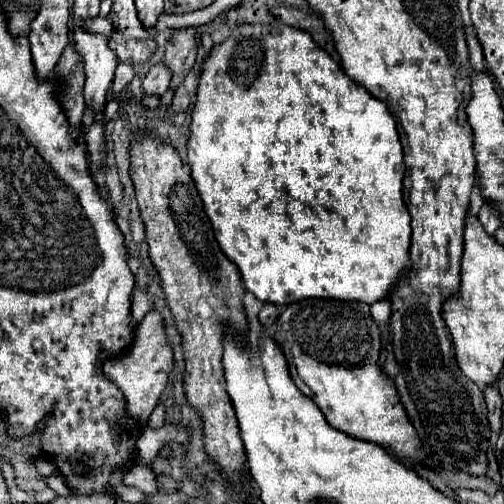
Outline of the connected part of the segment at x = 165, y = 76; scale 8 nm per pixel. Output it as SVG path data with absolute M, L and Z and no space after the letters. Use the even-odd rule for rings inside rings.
M156 64L144 76L142 90L148 96L162 96L168 90L168 84L170 84L170 72L168 72L168 68L164 68L164 64Z

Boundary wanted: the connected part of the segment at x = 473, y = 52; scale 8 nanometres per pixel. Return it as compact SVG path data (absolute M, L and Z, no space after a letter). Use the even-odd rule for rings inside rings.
M464 26L466 28L466 42L468 42L468 52L470 52L470 62L474 66L474 70L486 70L484 66L484 58L482 58L482 48L474 36L472 26Z

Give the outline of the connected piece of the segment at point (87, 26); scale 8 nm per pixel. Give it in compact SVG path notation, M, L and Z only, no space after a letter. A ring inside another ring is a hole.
M96 16L96 18L88 18L84 22L84 30L88 30L90 34L102 34L102 36L108 36L112 34L112 24L102 18L102 16Z

